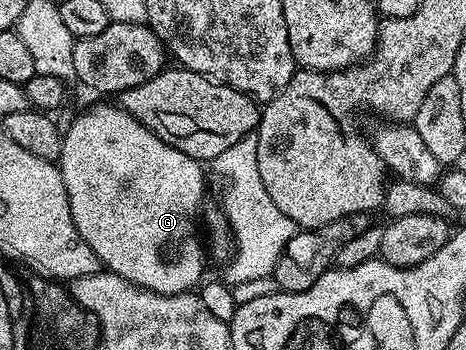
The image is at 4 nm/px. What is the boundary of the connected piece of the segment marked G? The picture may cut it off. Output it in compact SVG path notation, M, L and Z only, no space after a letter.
M114 104L114 106L94 106L91 110L84 111L70 127L65 127L62 135L62 155L56 162L62 171L64 188L68 192L72 220L80 232L84 244L88 244L88 248L92 248L92 252L96 252L96 256L101 260L105 269L116 276L124 276L124 280L137 286L143 286L145 290L152 290L157 294L184 294L193 291L203 281L202 269L205 268L206 262L208 263L208 258L204 253L203 239L200 237L200 211L203 209L202 197L206 194L206 178L202 175L203 163L199 162L197 158L188 156L184 152L180 152L180 148L160 140L160 136L156 136L152 130L144 128L144 124L140 124L140 120L133 118L127 110L122 109L121 105Z

